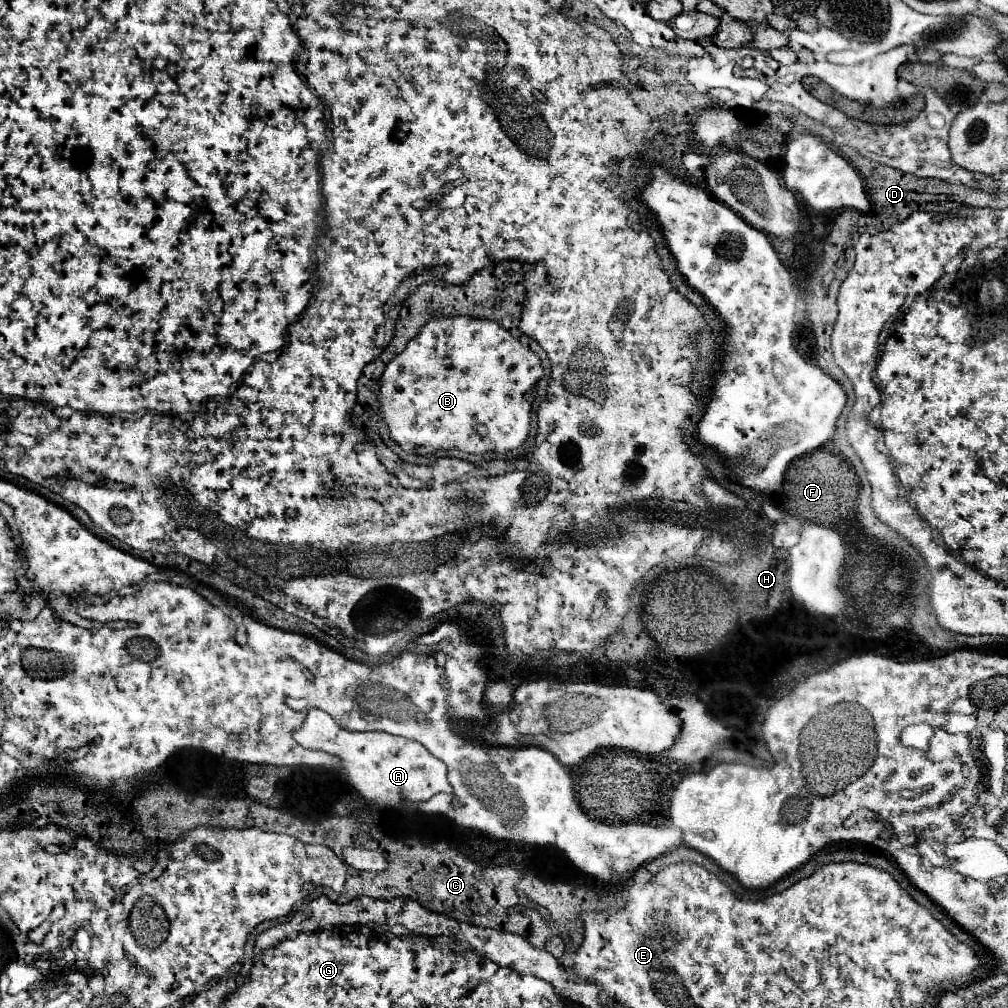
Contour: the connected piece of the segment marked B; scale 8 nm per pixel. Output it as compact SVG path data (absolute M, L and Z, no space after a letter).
M435 313L417 333L417 337L413 337L407 347L395 355L381 379L379 379L379 407L381 407L381 419L385 421L391 439L407 453L417 453L417 455L433 455L437 449L457 449L463 453L473 453L473 455L485 455L485 453L507 453L507 451L517 451L523 447L527 435L529 435L529 427L531 427L531 407L533 407L533 400L537 396L536 385L545 375L545 369L541 365L541 359L527 349L525 345L521 345L509 331L505 331L497 321L491 319L475 319L469 315L443 315L443 313Z

